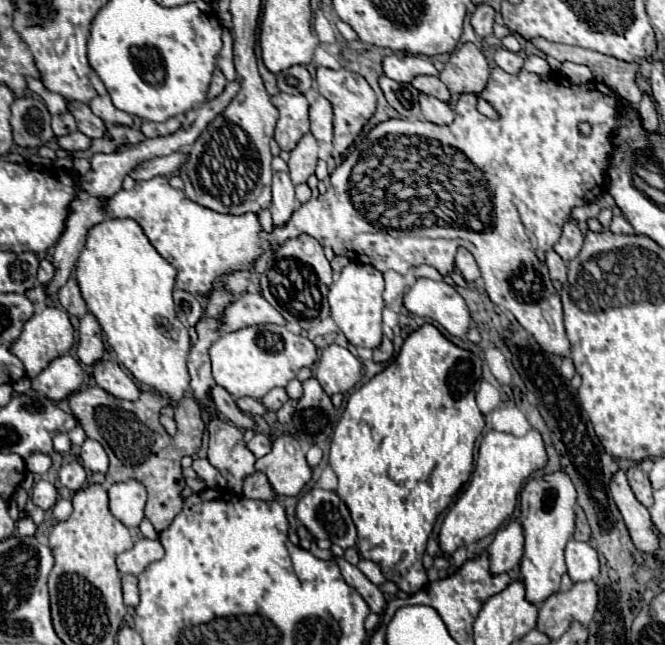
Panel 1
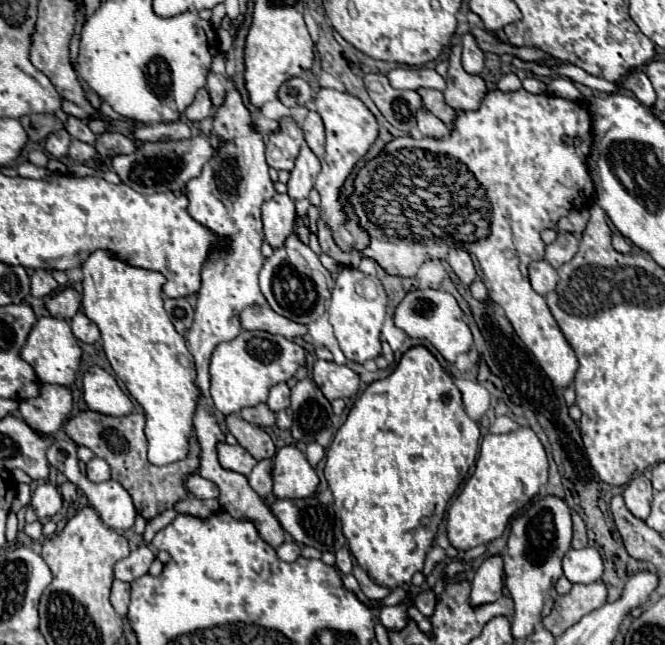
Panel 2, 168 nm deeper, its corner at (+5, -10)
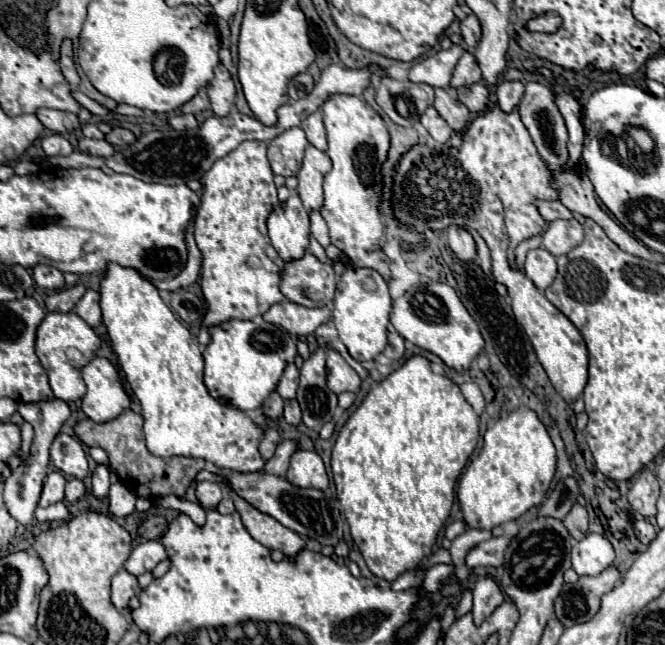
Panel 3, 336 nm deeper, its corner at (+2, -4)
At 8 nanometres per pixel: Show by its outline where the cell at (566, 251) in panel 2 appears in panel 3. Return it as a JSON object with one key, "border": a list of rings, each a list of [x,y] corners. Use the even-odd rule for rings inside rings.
{"border":[[[558,219],[548,223],[544,235],[542,235],[542,245],[554,255],[560,257],[568,253],[572,247],[580,245],[584,239],[584,229],[580,221],[576,219]]]}

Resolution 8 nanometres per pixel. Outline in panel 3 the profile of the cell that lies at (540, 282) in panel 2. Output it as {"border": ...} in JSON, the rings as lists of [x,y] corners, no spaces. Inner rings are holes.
{"border":[[[544,247],[528,251],[524,267],[526,267],[526,277],[540,291],[544,291],[548,285],[552,285],[552,281],[556,277],[556,257],[550,255]]]}

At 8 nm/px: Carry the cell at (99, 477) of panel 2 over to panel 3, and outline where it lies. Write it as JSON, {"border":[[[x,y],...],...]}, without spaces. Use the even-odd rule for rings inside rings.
{"border":[[[98,465],[92,473],[92,495],[96,499],[104,499],[108,497],[108,489],[110,489],[110,473],[108,467]]]}

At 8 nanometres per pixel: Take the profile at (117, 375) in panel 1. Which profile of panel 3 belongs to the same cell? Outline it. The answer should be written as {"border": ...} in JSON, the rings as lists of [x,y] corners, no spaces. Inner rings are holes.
{"border":[[[94,357],[82,369],[86,381],[86,395],[82,397],[82,411],[94,423],[106,423],[116,419],[131,405],[131,399],[118,381],[116,367],[104,359]]]}

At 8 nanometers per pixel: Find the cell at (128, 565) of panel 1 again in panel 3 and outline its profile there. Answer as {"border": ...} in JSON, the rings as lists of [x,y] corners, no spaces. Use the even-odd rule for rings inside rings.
{"border":[[[142,541],[132,549],[128,561],[124,563],[124,569],[132,575],[142,575],[146,571],[152,571],[164,559],[166,549],[160,541]]]}

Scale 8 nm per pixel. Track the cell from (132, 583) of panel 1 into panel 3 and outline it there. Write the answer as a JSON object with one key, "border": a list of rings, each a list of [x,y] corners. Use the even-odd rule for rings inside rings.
{"border":[[[120,569],[112,579],[112,603],[118,611],[128,607],[128,601],[140,591],[138,581],[126,569]]]}

